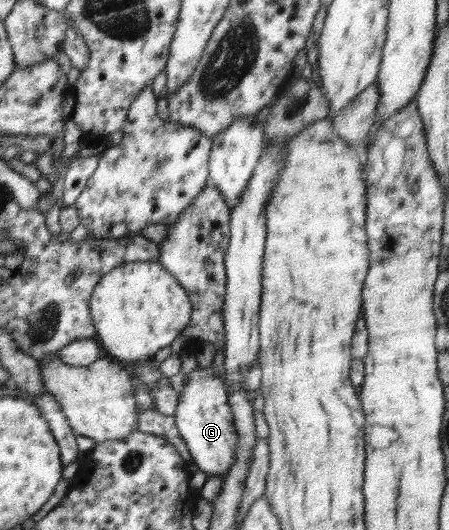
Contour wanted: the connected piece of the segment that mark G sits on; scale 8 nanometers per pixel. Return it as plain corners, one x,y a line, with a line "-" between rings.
198,365
183,378
183,388
179,393
179,401
175,411
175,426
184,439
188,452
198,470
206,476
216,475
224,478
232,461
236,459
236,443
238,434
234,427
233,415
228,404
229,390
225,382
218,377
213,366
202,368

